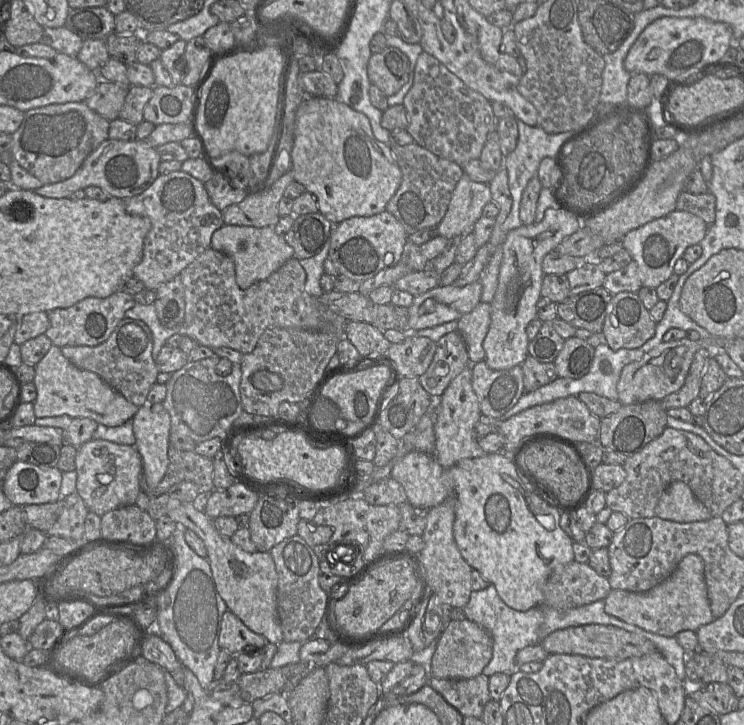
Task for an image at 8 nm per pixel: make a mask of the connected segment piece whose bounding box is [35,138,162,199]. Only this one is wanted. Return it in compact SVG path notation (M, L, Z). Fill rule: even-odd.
M108 138L85 159L72 177L57 183L44 184L35 192L47 198L69 198L77 190L97 186L112 197L129 199L142 193L155 181L160 175L158 168L161 161L156 149L146 140L122 141Z

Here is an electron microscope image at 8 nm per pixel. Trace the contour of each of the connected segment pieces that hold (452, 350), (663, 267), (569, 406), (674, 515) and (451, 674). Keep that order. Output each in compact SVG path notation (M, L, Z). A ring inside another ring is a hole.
M453 331L436 342L433 360L418 380L432 398L439 398L450 382L471 365L463 338L458 331Z
M676 209L629 231L620 241L637 264L642 286L656 289L673 274L675 263L682 258L686 248L700 244L707 229L708 225L701 217Z
M577 396L559 398L554 401L533 406L504 420L495 420L495 431L505 438L503 452L506 455L528 437L542 432L554 432L577 442L599 443L601 419L590 412Z
M682 481L670 484L662 494L655 516L680 523L706 521L713 516Z
M468 619L450 621L439 638L432 657L431 673L440 679L471 679L483 674L483 669L493 657L491 635L477 623Z

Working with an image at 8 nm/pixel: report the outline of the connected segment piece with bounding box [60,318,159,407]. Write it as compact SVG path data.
M122 319L109 338L97 346L65 346L60 349L76 367L99 375L110 387L138 407L147 402L151 387L157 383L159 371L152 357L153 336L141 320Z

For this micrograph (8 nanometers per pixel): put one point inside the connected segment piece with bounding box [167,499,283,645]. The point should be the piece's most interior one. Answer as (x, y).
(247, 582)

